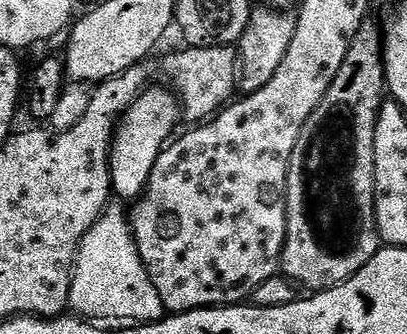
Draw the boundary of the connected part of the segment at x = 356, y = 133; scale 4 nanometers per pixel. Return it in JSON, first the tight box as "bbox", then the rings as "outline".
{"bbox":[279,21,387,293],"outline":[[[372,21],[362,23],[331,89],[303,125],[291,153],[285,194],[287,229],[279,271],[309,293],[347,281],[383,246],[375,221],[374,151],[377,115],[387,91],[382,46],[382,28]]]}

